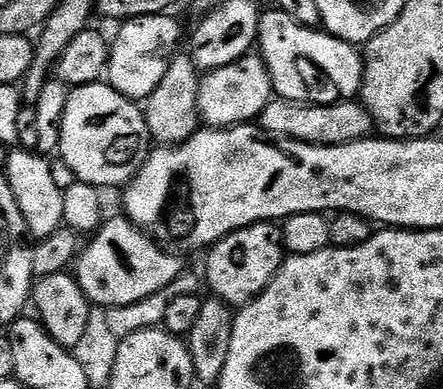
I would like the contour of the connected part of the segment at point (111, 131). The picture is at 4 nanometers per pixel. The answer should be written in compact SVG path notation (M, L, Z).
M101 80L89 86L77 86L69 93L65 115L62 116L59 157L74 172L77 183L88 188L104 186L127 187L143 166L150 153L150 135L143 109L133 99L122 96L107 81Z

